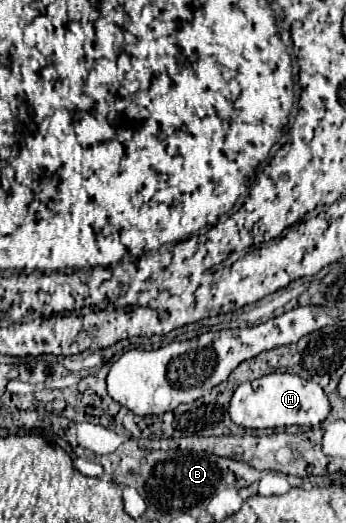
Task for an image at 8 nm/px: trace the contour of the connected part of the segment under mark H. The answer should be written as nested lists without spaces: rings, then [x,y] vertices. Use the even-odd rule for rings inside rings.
[[[267,374],[257,380],[241,384],[229,406],[229,416],[237,426],[263,430],[263,428],[285,428],[285,426],[317,426],[329,414],[329,400],[323,388],[295,374]]]

